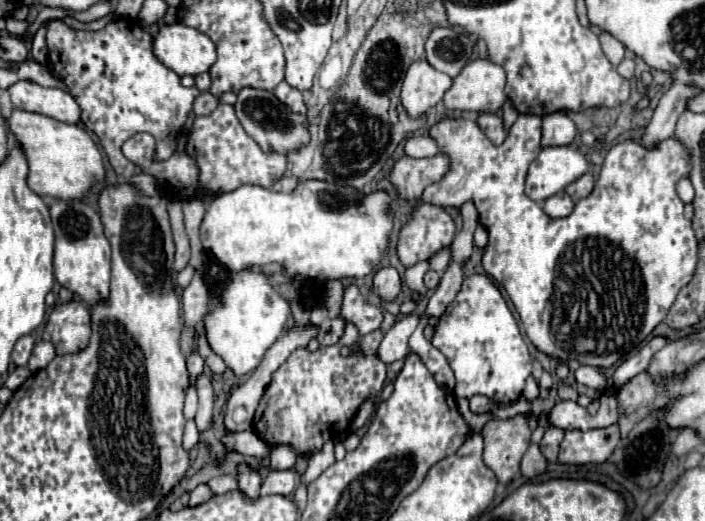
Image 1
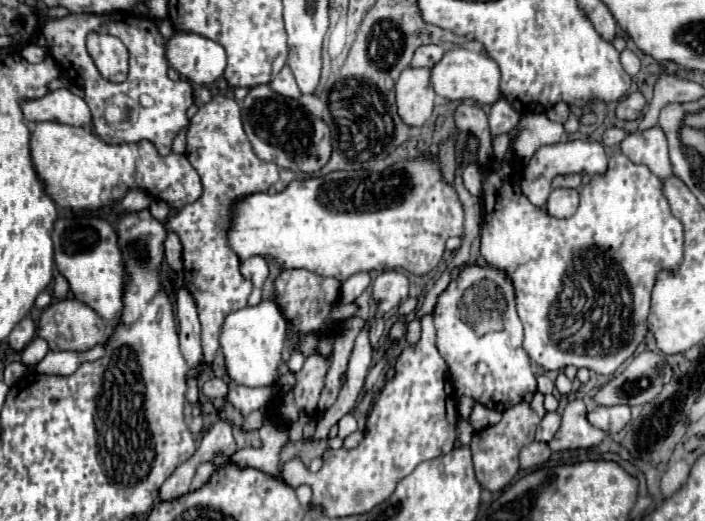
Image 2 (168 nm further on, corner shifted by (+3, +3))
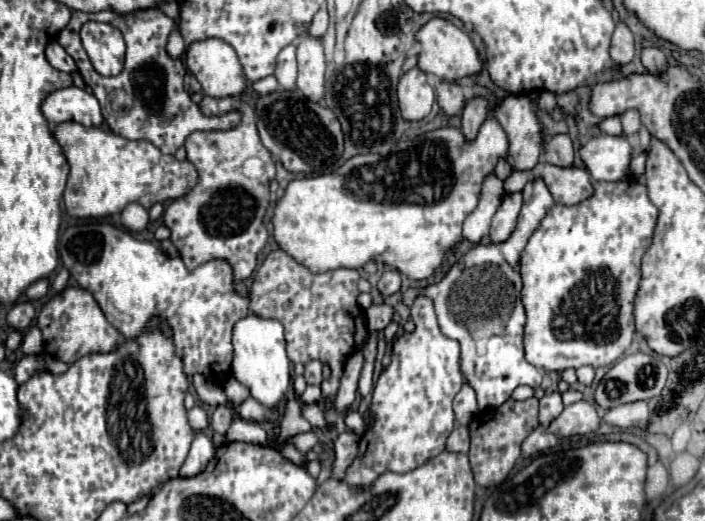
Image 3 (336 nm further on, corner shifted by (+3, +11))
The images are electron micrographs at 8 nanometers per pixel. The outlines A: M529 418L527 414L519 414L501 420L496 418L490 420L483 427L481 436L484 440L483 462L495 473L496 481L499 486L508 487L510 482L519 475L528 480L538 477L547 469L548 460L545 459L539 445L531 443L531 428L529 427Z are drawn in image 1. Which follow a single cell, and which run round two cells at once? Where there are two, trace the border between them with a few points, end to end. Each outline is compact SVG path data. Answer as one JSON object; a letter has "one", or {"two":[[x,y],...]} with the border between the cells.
{"A":{"two":[[531,444],[524,451],[520,459],[520,474]]}}

